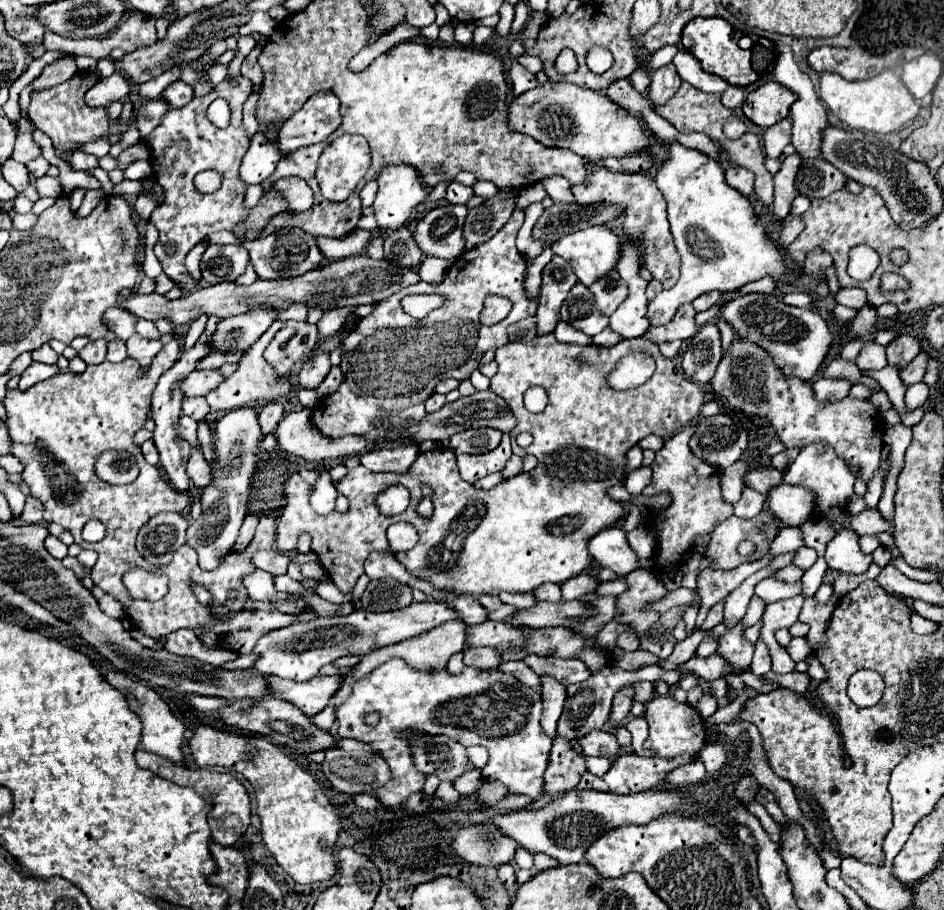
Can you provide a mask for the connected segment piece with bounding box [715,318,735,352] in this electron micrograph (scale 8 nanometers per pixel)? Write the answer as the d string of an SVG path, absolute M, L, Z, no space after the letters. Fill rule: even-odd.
M715 320L715 324L717 324L717 328L721 330L721 340L723 340L723 352L729 352L729 348L731 348L731 342L733 342L733 338L735 338L735 332L727 326L727 322L723 322L723 320Z

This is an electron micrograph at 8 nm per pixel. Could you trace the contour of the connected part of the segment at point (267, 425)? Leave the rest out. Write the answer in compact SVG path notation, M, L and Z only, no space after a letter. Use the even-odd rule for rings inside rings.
M269 402L269 404L265 404L261 408L261 412L259 412L259 426L261 426L263 436L267 436L269 432L273 432L277 428L279 420L283 418L283 412L285 412L285 408L283 408L281 402Z

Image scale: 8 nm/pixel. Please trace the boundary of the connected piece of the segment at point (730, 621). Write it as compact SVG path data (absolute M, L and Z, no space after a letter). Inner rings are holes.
M791 552L777 556L767 568L755 572L755 574L749 576L741 586L737 586L733 592L729 592L729 594L725 596L723 622L725 622L729 628L739 623L741 618L745 615L749 600L751 600L751 596L753 596L755 584L757 584L759 580L771 576L775 570L779 570L779 568L783 568L783 566L789 566L789 564L791 564L791 558L793 558Z

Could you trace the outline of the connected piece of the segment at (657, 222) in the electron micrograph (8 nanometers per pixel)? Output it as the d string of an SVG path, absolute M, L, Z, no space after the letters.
M597 170L587 176L583 184L573 186L575 200L583 206L623 206L619 220L623 224L623 234L629 242L635 242L643 252L643 266L657 278L665 288L671 288L679 280L679 254L673 244L673 236L669 232L665 198L657 190L655 182L647 174L631 174L631 172L611 172Z

